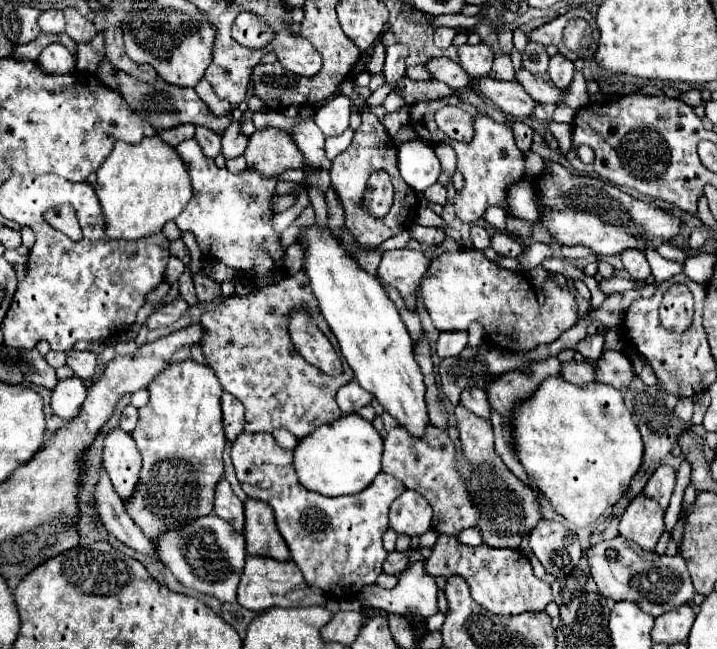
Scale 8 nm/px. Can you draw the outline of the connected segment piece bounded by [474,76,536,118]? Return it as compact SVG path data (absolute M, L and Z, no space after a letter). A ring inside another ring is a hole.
M486 76L478 78L474 88L478 88L484 94L484 98L492 100L504 114L512 114L514 118L528 118L534 114L534 98L530 98L516 82L494 80Z

